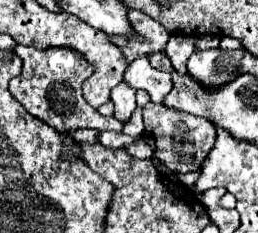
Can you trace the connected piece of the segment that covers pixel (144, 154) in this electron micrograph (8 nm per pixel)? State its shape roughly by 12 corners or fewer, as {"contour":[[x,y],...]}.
{"contour":[[138,139],[124,147],[132,157],[152,159],[150,147]]}

